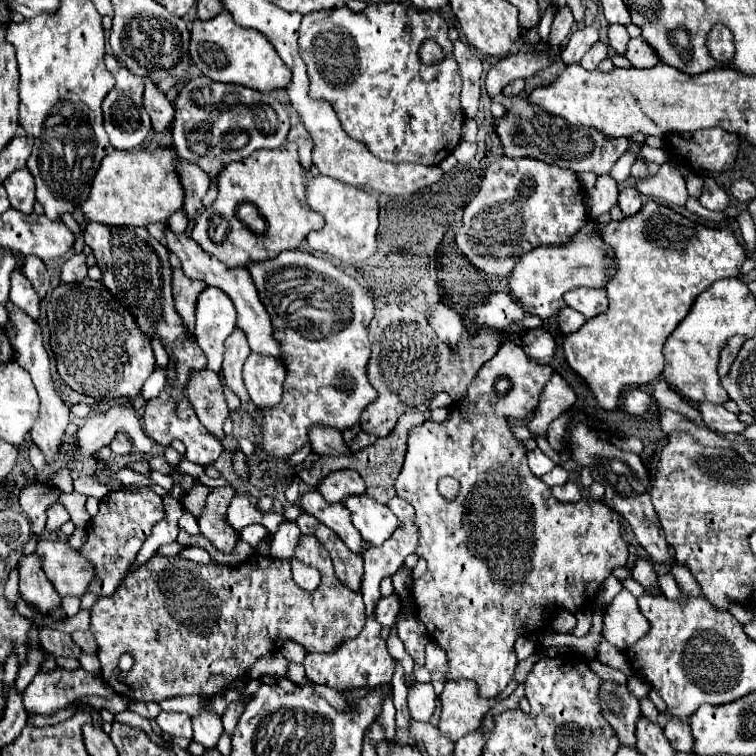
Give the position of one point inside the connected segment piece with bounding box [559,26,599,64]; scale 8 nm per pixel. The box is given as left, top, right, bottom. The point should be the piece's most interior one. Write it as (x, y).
(581, 40)

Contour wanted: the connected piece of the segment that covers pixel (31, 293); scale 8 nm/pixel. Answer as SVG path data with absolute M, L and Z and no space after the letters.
M15 270L11 274L11 302L17 306L17 308L23 308L33 320L39 318L39 294L35 292L35 288L31 286L31 282L19 272Z

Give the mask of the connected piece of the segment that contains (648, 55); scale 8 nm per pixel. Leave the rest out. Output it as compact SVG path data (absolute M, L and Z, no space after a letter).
M633 38L629 40L625 58L635 66L635 68L653 68L657 66L661 60L657 56L657 52L643 40L643 38Z

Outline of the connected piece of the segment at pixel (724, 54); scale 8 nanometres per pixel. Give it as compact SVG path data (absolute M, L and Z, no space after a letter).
M715 24L711 28L711 32L707 34L707 50L709 54L719 62L725 64L725 68L731 64L731 58L735 54L735 46L733 46L733 34L727 26L723 24Z

